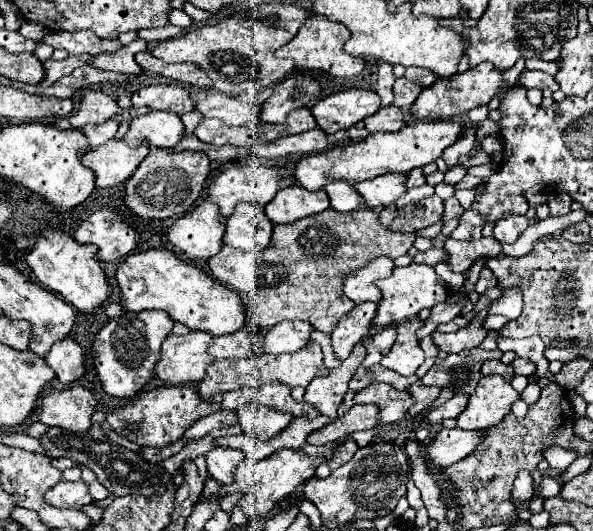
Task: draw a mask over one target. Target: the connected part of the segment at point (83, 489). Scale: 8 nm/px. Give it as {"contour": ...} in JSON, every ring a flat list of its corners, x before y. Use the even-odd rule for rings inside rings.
{"contour":[[59,481,53,489,47,491,45,501,51,503,51,505,57,505,57,507,75,507,75,509,79,509,79,507,91,503,93,497,89,495,89,487,83,481,75,481,75,483]]}

